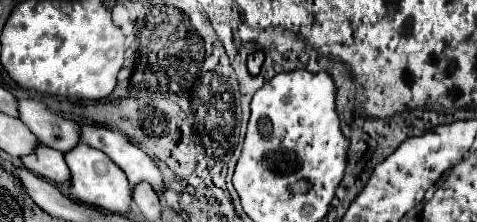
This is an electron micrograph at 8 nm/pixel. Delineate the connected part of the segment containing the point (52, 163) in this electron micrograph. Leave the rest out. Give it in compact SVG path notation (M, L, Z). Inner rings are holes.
M41 142L37 144L37 148L31 154L21 156L21 162L27 170L31 170L47 180L69 182L69 168L65 166L63 154L57 152L55 148L41 144Z

